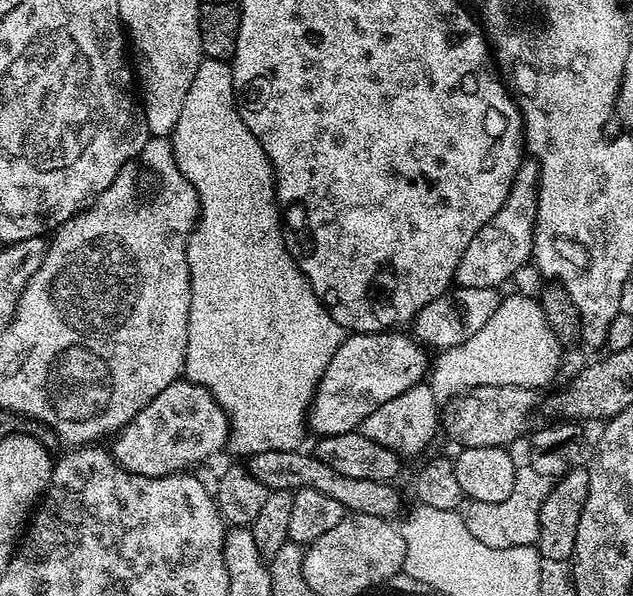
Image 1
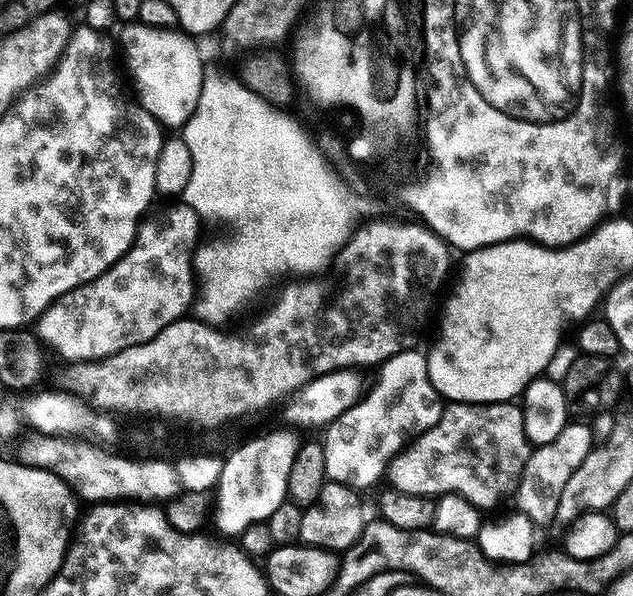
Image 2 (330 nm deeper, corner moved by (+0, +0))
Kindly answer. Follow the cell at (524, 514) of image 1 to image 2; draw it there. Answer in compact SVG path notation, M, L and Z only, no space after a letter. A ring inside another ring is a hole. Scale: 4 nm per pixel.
M576 422L568 423L562 434L554 438L554 442L535 445L528 453L522 478L514 489L515 507L518 511L528 516L536 526L553 523L556 520L558 498L562 498L562 490L566 487L566 482L570 482L570 474L574 474L574 470L582 466L586 454L593 447L591 427L587 423L576 424Z

